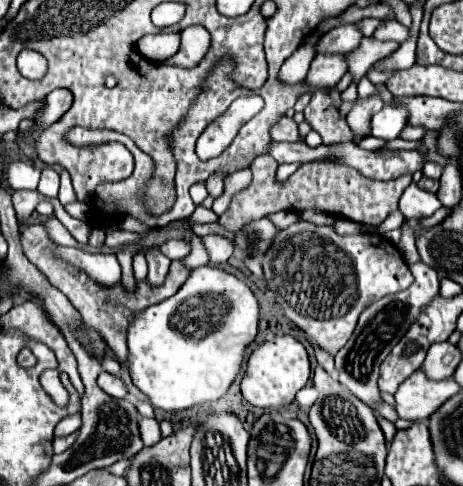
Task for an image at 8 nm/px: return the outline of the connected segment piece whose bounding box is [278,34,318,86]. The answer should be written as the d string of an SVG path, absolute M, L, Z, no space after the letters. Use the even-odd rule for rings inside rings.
M312 34L312 42L304 42L280 68L278 72L278 78L282 84L288 84L288 86L294 86L298 82L304 80L308 68L310 68L310 62L314 58L314 44L318 40L318 34Z

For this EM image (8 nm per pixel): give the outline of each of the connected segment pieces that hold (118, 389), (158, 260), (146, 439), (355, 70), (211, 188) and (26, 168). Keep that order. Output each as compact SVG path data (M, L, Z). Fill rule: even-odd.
M100 372L100 376L98 376L98 384L100 384L100 388L104 390L104 392L108 392L110 396L114 396L114 398L124 398L126 394L128 394L128 388L126 388L126 384L122 382L122 378L120 376L114 376L114 374L108 374L108 372Z
M150 248L146 252L146 260L148 260L148 280L150 280L150 284L154 284L154 286L162 284L164 276L168 274L170 260L158 248Z
M142 418L140 420L140 438L142 438L144 446L154 446L156 442L162 440L156 418Z
M362 38L358 48L354 48L354 52L350 52L346 56L346 64L348 64L348 72L352 74L352 82L360 82L360 78L364 78L364 74L368 72L368 68L386 58L388 54L392 54L400 44L396 42L380 42L376 38Z
M210 176L206 180L206 188L208 188L208 194L212 198L218 198L222 194L222 190L224 190L224 184L222 182L224 182L224 176Z
M14 160L8 166L8 182L16 190L36 190L40 180L40 170L32 164Z

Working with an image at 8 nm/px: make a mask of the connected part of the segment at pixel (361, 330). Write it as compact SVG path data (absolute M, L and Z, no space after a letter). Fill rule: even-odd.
M424 262L410 264L410 272L414 276L414 284L404 292L384 296L378 302L370 304L362 312L352 338L334 356L340 384L344 384L354 396L364 400L370 408L374 408L376 400L380 400L380 390L378 390L378 382L376 382L378 366L390 354L390 350L398 344L398 340L404 336L404 332L408 330L408 324L412 324L412 320L416 320L416 312L420 312L420 308L424 304L428 304L428 300L432 300L440 288L440 278L438 278L436 270L428 268Z

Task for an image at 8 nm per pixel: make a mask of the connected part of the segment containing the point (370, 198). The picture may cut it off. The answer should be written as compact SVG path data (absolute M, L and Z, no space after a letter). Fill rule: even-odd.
M258 156L250 170L254 174L252 184L238 192L230 208L220 216L220 224L232 232L242 230L246 224L264 218L266 214L280 212L280 210L304 210L304 208L320 208L328 214L348 218L366 226L380 226L390 212L398 208L398 200L402 196L402 190L412 182L410 174L404 174L392 182L380 182L380 180L368 180L360 176L356 170L334 164L334 162L308 162L300 164L300 168L286 180L286 184L278 184L274 180L278 164L272 160L272 156Z

